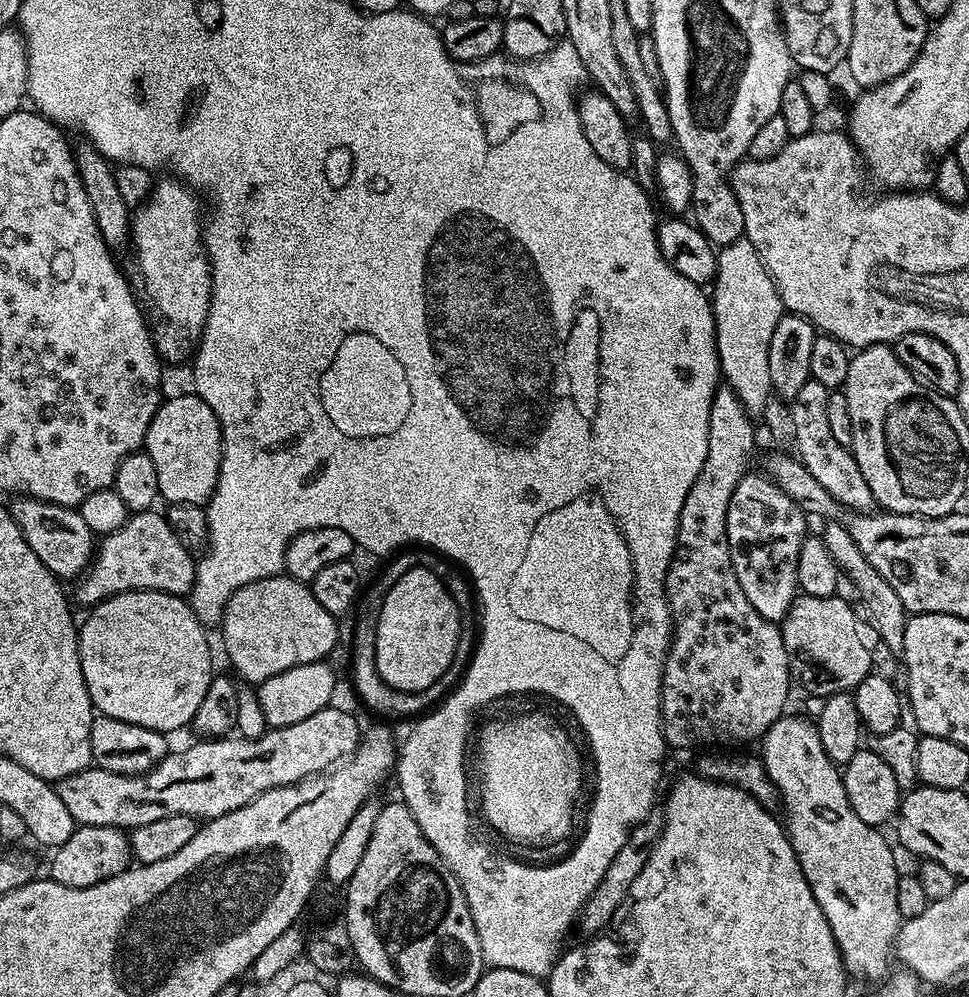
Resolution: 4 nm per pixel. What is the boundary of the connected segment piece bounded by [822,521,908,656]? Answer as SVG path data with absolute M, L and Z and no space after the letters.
M827 521L822 531L822 539L827 550L831 552L831 557L841 568L841 571L852 580L855 590L858 592L861 605L871 611L871 623L869 627L874 631L874 635L879 641L883 642L892 650L894 654L901 655L905 644L905 626L907 624L908 611L902 606L902 600L895 593L894 588L886 582L886 578L882 578L874 566L870 565L858 548L858 544L854 542L854 538L850 537L850 532L842 527L840 523Z

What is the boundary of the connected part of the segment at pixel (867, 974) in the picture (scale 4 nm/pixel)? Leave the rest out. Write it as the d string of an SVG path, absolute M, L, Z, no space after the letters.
M785 714L781 716L778 722L774 722L774 726L770 726L762 737L762 743L759 745L760 751L758 756L764 763L766 774L780 792L780 803L782 811L784 810L783 819L786 821L786 831L788 840L792 844L794 854L798 858L798 866L802 866L802 874L806 874L806 882L810 882L810 890L814 894L814 898L818 902L818 906L822 906L822 914L826 914L826 922L830 922L830 930L834 934L834 942L840 951L840 957L844 963L844 971L849 977L857 976L860 980L878 980L883 981L889 975L890 968L888 963L894 960L894 947L896 944L896 935L902 923L902 917L898 910L898 882L901 873L896 872L896 856L892 853L890 845L884 841L884 836L879 827L862 822L862 818L858 818L858 814L854 814L854 810L850 806L850 802L846 798L846 790L844 789L844 778L841 769L826 754L826 750L822 750L822 738L818 738L816 733L816 725L811 719L803 720L800 716L791 716Z

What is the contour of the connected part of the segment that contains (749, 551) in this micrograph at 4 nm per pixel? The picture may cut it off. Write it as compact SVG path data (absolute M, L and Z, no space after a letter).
M745 474L730 498L728 511L728 545L738 586L750 598L750 606L773 622L783 621L784 615L798 595L798 566L805 536L809 535L809 521L800 509L774 481L763 474Z

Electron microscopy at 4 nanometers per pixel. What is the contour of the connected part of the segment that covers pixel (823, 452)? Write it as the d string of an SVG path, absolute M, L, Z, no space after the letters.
M810 378L806 386L802 386L798 394L794 394L790 402L790 432L792 436L796 435L795 455L839 504L851 508L853 512L873 511L874 501L870 494L870 486L866 486L866 478L862 478L858 462L849 449L840 445L838 438L834 438L830 430L830 422L826 415L829 391L822 383Z

